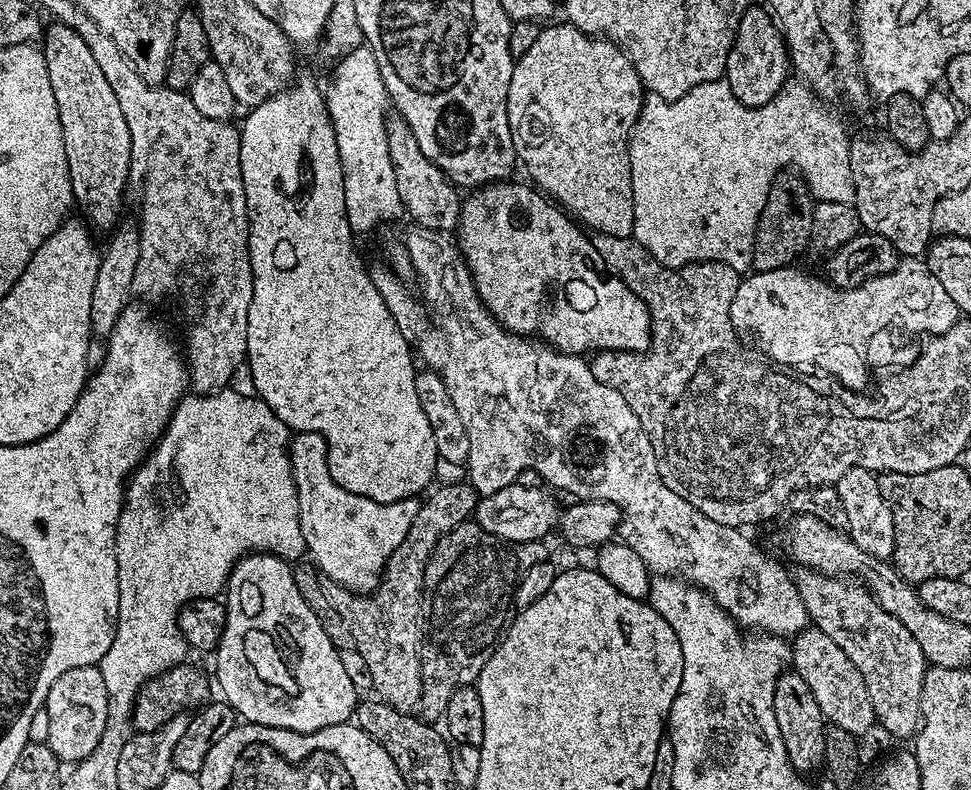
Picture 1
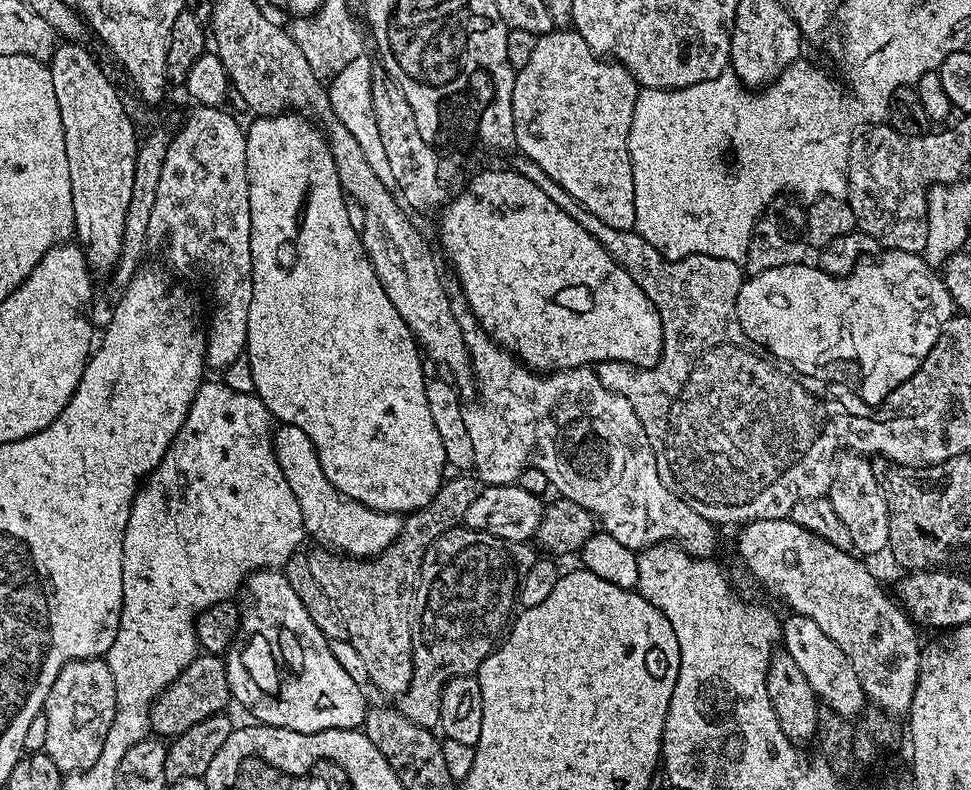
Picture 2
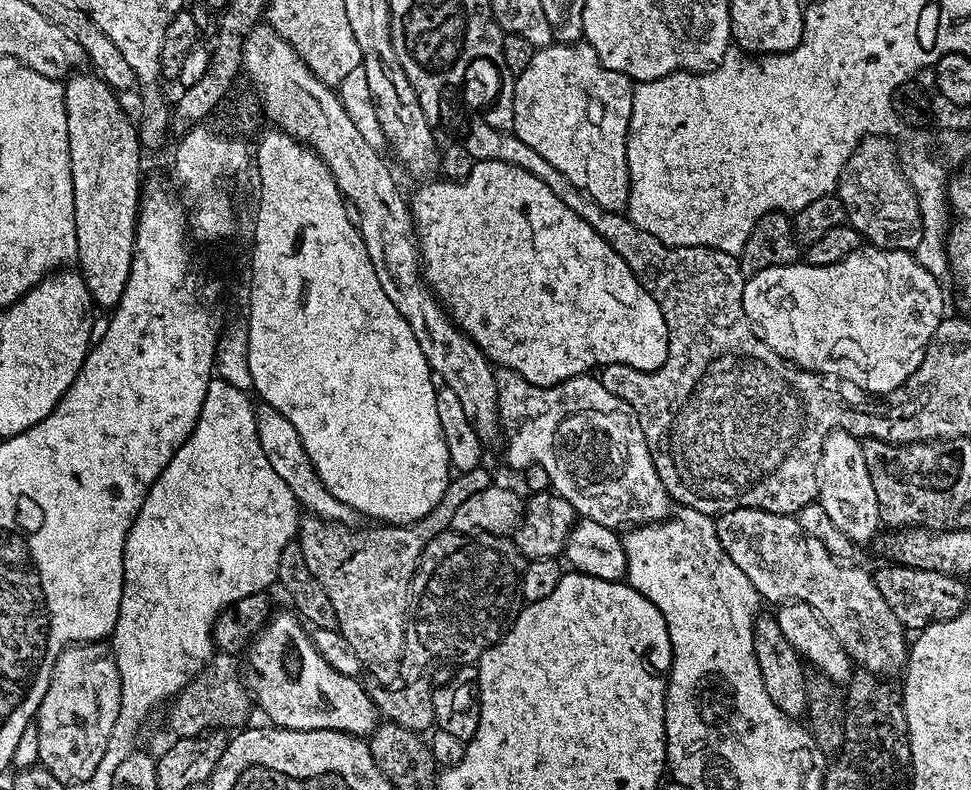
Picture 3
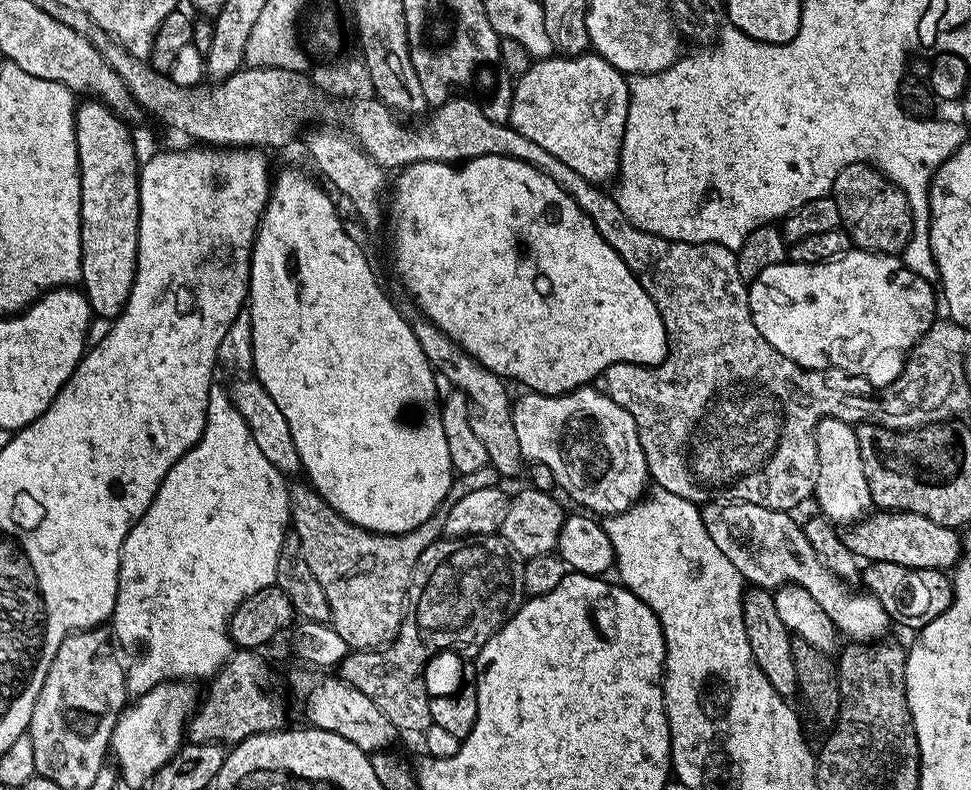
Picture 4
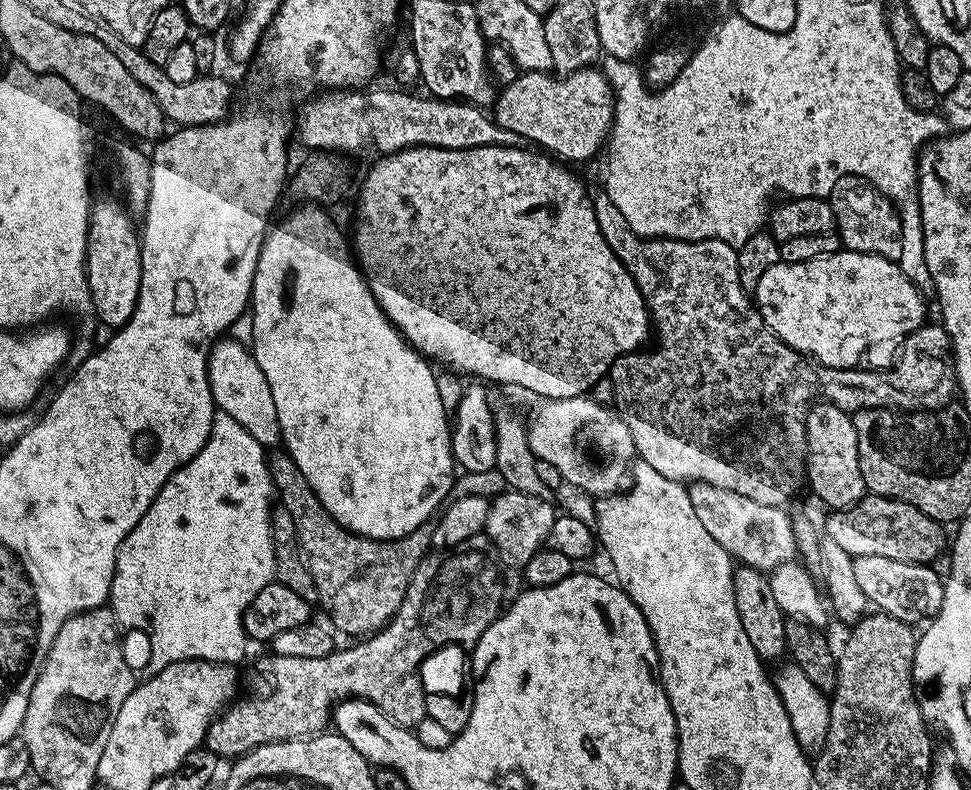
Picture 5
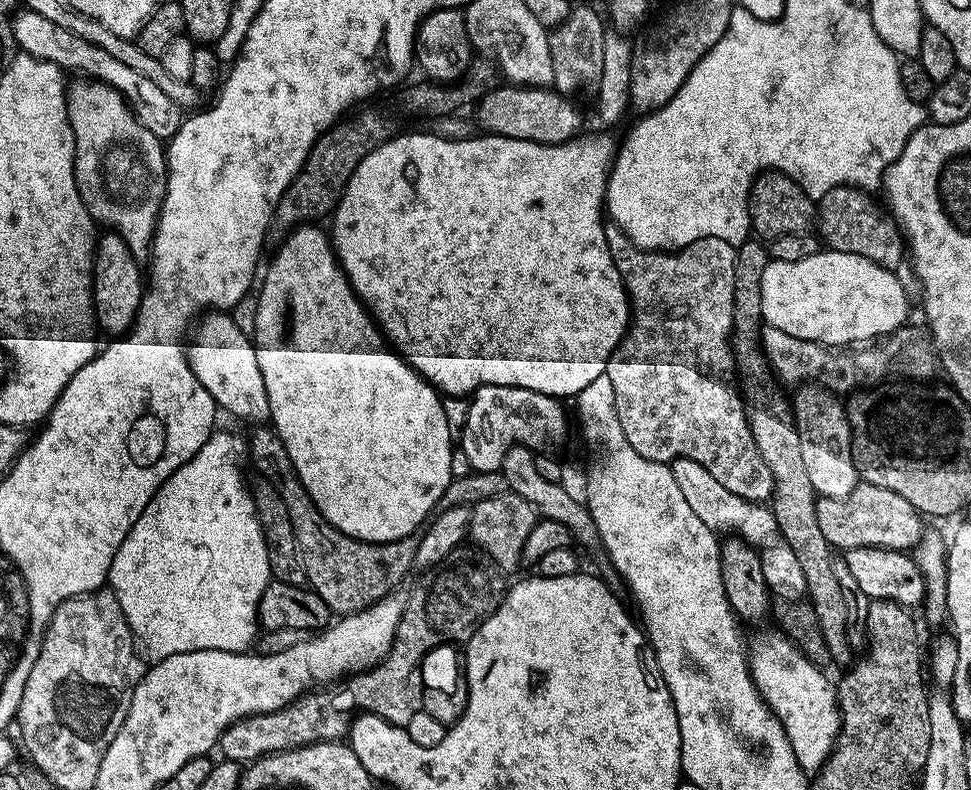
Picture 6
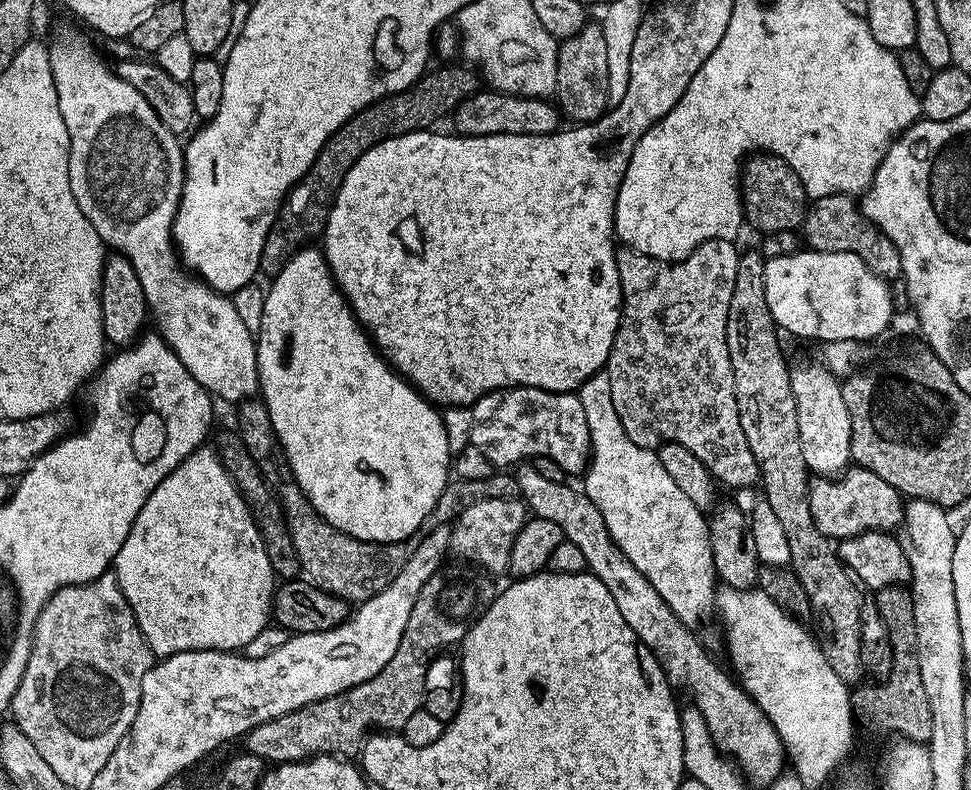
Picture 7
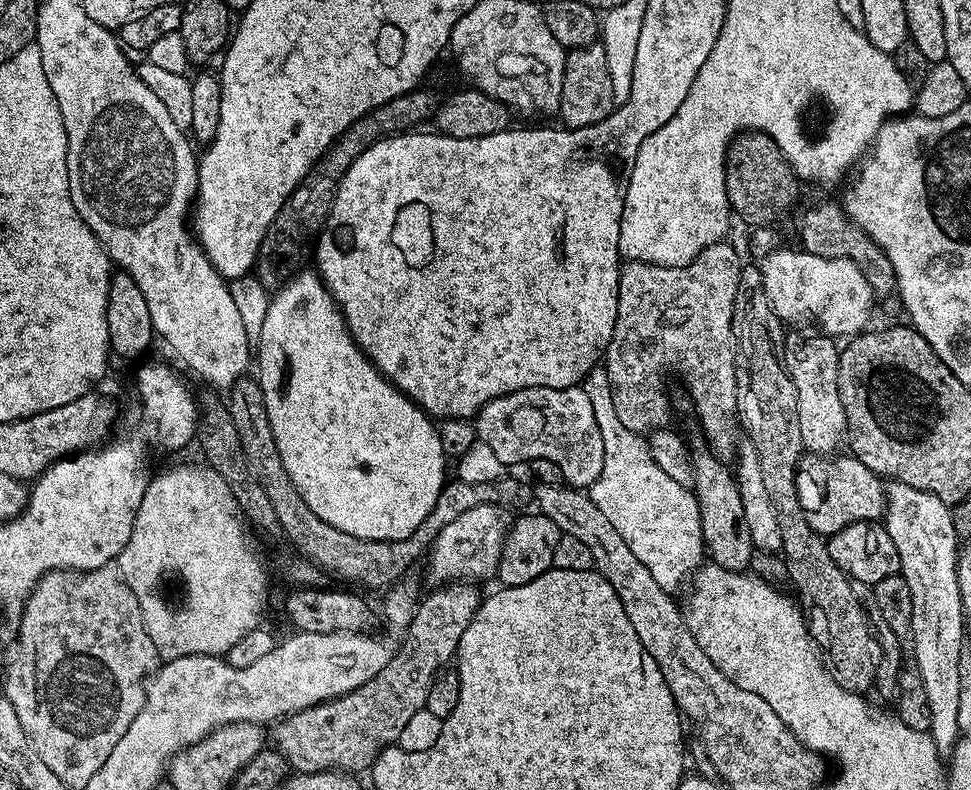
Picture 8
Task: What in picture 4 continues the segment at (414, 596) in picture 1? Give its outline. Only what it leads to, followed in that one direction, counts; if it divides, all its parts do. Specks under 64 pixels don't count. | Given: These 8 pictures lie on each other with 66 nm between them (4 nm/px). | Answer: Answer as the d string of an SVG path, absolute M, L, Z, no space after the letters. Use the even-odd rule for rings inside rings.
M491 466L473 470L471 474L457 475L438 510L434 510L422 526L414 526L414 530L402 534L382 534L359 528L337 514L311 484L289 483L291 531L298 534L306 566L310 566L310 574L318 578L318 586L322 586L322 594L326 594L326 602L330 602L332 628L342 634L342 642L346 642L349 649L380 650L396 639L404 620L408 588L418 558L426 546L444 536L450 506L455 506L464 495L474 490L497 487L501 480L500 473Z

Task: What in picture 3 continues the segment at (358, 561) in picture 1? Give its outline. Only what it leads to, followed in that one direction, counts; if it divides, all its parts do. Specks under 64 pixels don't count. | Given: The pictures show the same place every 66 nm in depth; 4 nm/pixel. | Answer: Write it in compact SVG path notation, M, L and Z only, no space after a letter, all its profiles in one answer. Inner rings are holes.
M261 403L256 409L256 425L258 426L258 442L262 442L262 454L266 454L270 466L277 472L278 478L290 486L290 494L294 494L297 504L305 513L320 516L324 520L333 520L335 524L355 525L358 513L353 508L338 502L326 486L322 486L322 478L314 470L310 458L306 454L306 446L302 446L302 438L298 438L298 430L293 424L286 422L278 410L266 403Z

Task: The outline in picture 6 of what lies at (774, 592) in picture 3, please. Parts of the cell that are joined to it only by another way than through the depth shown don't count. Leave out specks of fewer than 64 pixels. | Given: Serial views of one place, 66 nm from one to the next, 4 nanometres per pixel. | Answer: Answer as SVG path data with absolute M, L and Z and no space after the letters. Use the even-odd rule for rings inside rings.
M679 456L672 461L670 467L674 482L678 482L678 490L682 490L687 504L693 508L694 514L698 514L698 518L702 518L702 522L706 522L706 526L710 526L712 532L735 534L760 550L777 539L778 529L771 507L744 500L738 494L730 494L730 490L726 490L726 486L722 486L722 482L718 482L718 478L706 470L706 466L698 466L698 462L690 458Z

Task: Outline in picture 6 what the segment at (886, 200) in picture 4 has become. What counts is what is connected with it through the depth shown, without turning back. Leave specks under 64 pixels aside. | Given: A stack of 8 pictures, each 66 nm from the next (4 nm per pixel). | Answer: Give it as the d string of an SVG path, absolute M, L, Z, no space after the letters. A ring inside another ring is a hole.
M843 184L830 190L818 201L818 235L831 251L858 254L870 262L878 262L878 266L895 269L906 260L906 241L895 220L883 207L880 208L871 200L869 193L863 188L854 188L851 184Z

